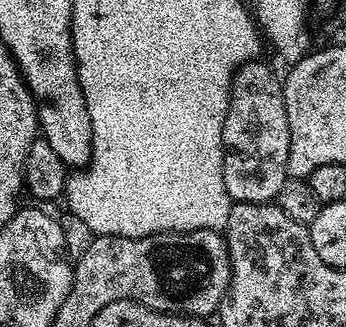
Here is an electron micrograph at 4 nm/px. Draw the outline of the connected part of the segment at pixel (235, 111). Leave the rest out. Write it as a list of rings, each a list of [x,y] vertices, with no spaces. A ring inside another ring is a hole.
[[[262,60],[246,62],[239,66],[234,74],[234,83],[230,86],[230,107],[224,116],[224,132],[222,133],[222,171],[224,172],[224,188],[228,192],[231,203],[235,202],[269,202],[277,199],[280,188],[284,188],[287,180],[286,169],[288,168],[288,148],[290,147],[290,133],[288,132],[288,108],[284,108],[284,92],[282,91],[283,79],[274,75],[270,66],[265,66]]]

